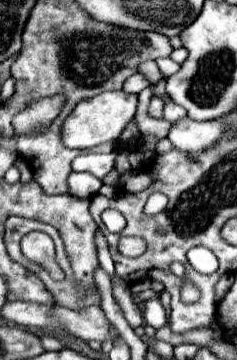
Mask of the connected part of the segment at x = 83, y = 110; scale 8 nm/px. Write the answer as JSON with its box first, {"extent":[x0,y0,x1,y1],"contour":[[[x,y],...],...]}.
{"extent":[63,90,137,148],"contour":[[[123,90],[117,92],[101,92],[91,100],[83,100],[75,106],[75,110],[69,114],[69,118],[63,122],[63,144],[67,148],[93,148],[103,142],[117,140],[125,126],[133,120],[137,110],[137,94],[127,94]]]}

